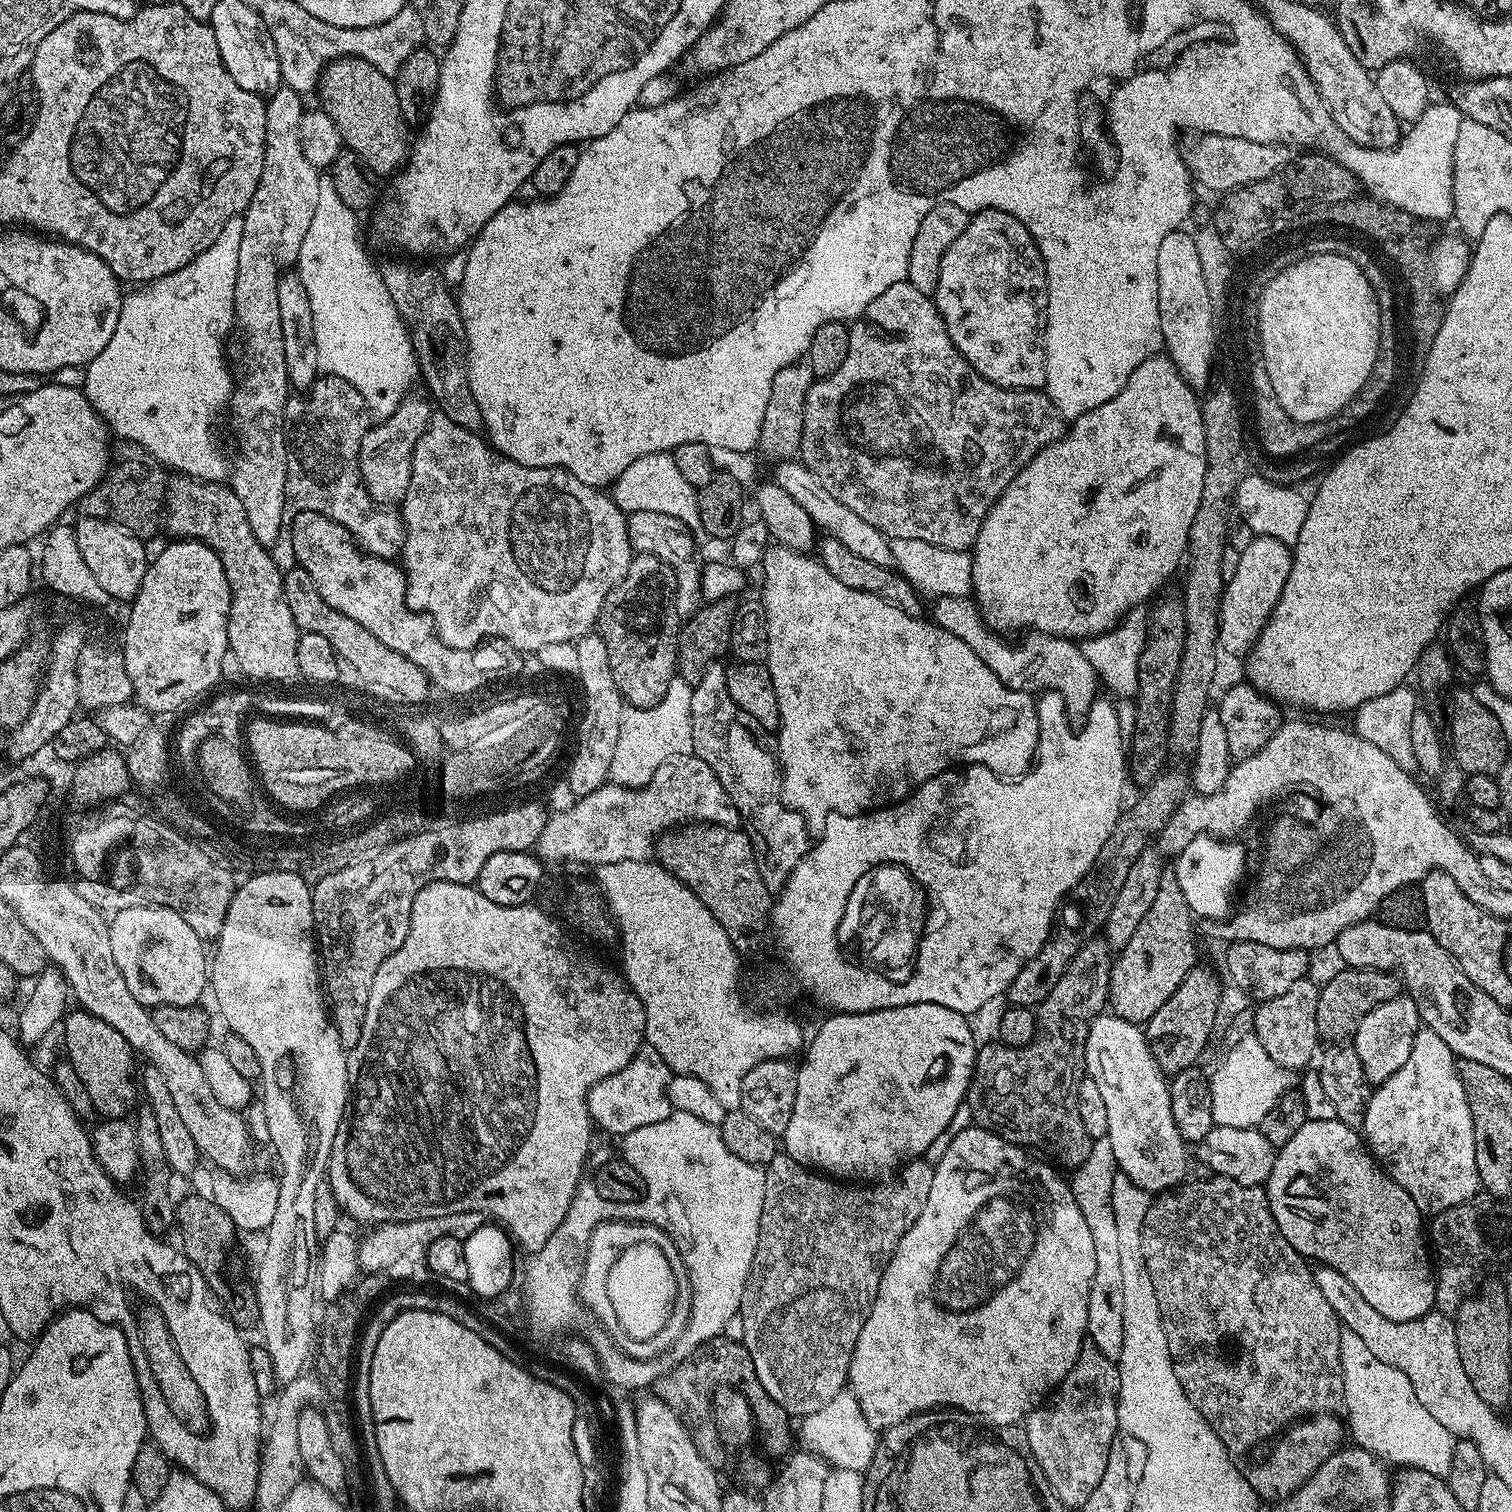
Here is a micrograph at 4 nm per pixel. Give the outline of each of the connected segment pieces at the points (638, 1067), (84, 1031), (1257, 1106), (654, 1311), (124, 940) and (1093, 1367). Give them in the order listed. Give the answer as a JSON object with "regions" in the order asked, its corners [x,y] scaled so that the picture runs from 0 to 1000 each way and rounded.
{"regions":[[[[424,692],[421,699],[411,708],[398,713],[389,722],[389,736],[395,747],[403,749],[405,751],[412,753],[423,745],[438,742],[446,733],[443,729],[442,716],[444,715],[445,708],[441,702],[435,697],[435,694]]],[[[55,668],[46,669],[41,675],[42,680],[44,700],[49,705],[49,710],[52,710],[57,724],[60,724],[62,733],[69,739],[84,739],[85,735],[91,732],[91,714],[87,712],[89,696],[83,687],[67,673]]],[[[826,684],[810,697],[809,701],[804,704],[804,710],[801,710],[802,716],[802,742],[804,745],[819,745],[829,746],[833,745],[835,739],[840,737],[850,722],[855,719],[855,710],[845,705],[835,692],[830,684]]],[[[418,825],[418,828],[415,828],[415,831],[412,831],[412,833],[410,833],[405,839],[403,855],[405,866],[411,880],[418,886],[429,886],[438,880],[441,872],[446,869],[444,864],[448,863],[447,856],[448,848],[446,842],[439,841],[439,831],[434,831],[431,825]]],[[[104,598],[86,599],[73,604],[71,614],[73,626],[75,626],[75,636],[78,636],[86,657],[96,667],[133,663],[132,658],[139,651],[139,632],[135,630],[136,622],[126,615],[120,604]]],[[[718,890],[708,909],[677,940],[677,948],[692,980],[694,980],[694,985],[707,999],[714,999],[729,980],[734,959],[739,952],[740,919],[739,900],[731,898],[726,892]]]]}

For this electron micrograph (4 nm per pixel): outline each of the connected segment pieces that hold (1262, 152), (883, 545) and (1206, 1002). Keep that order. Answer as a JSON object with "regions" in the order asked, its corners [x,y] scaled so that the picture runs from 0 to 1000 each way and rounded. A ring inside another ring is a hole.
{"regions":[[[[788,89],[782,98],[782,108],[796,124],[802,127],[812,128],[829,120],[835,120],[839,114],[843,113],[849,106],[854,106],[854,98],[852,95],[838,95],[827,94],[827,91],[816,91],[808,89]],[[799,92],[799,93],[797,93]],[[803,102],[803,103],[802,103]]],[[[526,304],[517,304],[513,310],[512,319],[517,321],[517,324],[520,324],[520,327],[522,327],[522,329],[525,329],[525,332],[528,332],[528,335],[530,335],[533,340],[536,340],[543,353],[552,355],[554,358],[557,358],[557,361],[560,361],[560,364],[562,364],[562,366],[573,369],[573,372],[578,372],[578,374],[591,375],[591,362],[587,355],[575,348],[575,345],[570,345],[570,343],[565,340],[565,337],[557,335],[557,332],[554,332],[554,329],[552,329],[545,323],[531,306],[527,306]]],[[[796,639],[788,640],[787,644],[782,647],[782,652],[779,652],[779,655],[776,655],[776,657],[769,663],[766,671],[761,672],[757,680],[757,686],[759,687],[771,710],[777,710],[789,706],[796,699],[796,693],[808,671],[806,669],[807,648],[804,642]]]]}

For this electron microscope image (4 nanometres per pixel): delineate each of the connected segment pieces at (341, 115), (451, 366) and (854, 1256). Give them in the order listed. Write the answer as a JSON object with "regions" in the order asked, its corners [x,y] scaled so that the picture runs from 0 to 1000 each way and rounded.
{"regions":[[[[227,37],[226,40],[220,40],[212,50],[210,56],[210,64],[213,68],[213,73],[224,83],[224,89],[227,97],[231,101],[237,102],[244,114],[249,117],[259,117],[269,106],[271,100],[271,83],[266,75],[266,70],[263,70],[263,60],[261,52],[253,46],[250,46],[245,41],[242,41],[236,37]]],[[[267,172],[258,173],[253,175],[253,179],[255,192],[258,193],[263,208],[270,216],[270,222],[272,223],[272,231],[279,254],[280,251],[281,255],[286,259],[285,264],[290,270],[291,267],[290,272],[294,275],[308,284],[317,286],[320,282],[320,277],[310,253],[310,229],[307,226],[307,216],[302,199],[300,194],[299,196],[296,194],[290,179],[283,175],[285,174]]],[[[514,763],[505,773],[506,794],[504,795],[503,811],[501,812],[501,827],[499,828],[498,836],[493,845],[489,870],[491,872],[492,880],[491,888],[499,901],[500,914],[507,919],[507,922],[509,922],[509,925],[512,925],[512,927],[515,927],[515,930],[517,930],[517,933],[521,934],[522,937],[531,938],[538,935],[538,933],[544,933],[544,930],[546,930],[546,927],[549,927],[552,922],[559,920],[562,898],[565,896],[567,882],[570,882],[570,877],[578,864],[578,858],[581,856],[583,843],[595,819],[599,816],[599,813],[602,813],[602,811],[604,811],[607,803],[610,803],[610,798],[612,798],[612,792],[615,790],[615,784],[618,782],[618,772],[612,768],[613,767],[611,766],[601,767],[591,780],[579,782],[576,784],[569,784],[566,782],[556,782],[555,780],[548,779],[542,774],[525,769],[525,766],[518,763]]]]}

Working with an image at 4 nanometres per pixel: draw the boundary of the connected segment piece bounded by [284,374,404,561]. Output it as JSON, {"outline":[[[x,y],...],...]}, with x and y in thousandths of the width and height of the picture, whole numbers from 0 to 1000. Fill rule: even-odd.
{"outline":[[[212,248],[208,251],[206,256],[200,263],[202,265],[196,265],[191,263],[189,266],[189,271],[188,272],[188,279],[189,281],[189,288],[190,289],[190,305],[189,306],[189,324],[188,329],[192,331],[192,335],[196,339],[210,339],[216,343],[218,343],[221,345],[224,345],[226,348],[229,348],[229,351],[233,354],[235,359],[237,360],[240,365],[244,365],[245,368],[249,368],[253,370],[261,371],[265,366],[265,362],[267,360],[267,343],[267,341],[261,335],[249,333],[247,331],[246,327],[242,324],[241,317],[238,313],[238,296],[239,295],[239,290],[243,286],[245,282],[245,273],[242,266],[239,263],[239,261],[237,261],[237,258],[234,258],[234,255],[231,255],[231,253],[229,253],[223,249]]]}

